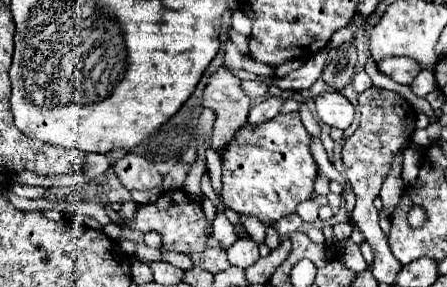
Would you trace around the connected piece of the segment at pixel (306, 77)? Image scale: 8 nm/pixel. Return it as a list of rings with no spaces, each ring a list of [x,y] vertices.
[[[319,51],[313,57],[307,59],[305,65],[301,65],[297,71],[291,71],[291,75],[287,77],[271,77],[273,85],[281,87],[281,89],[291,89],[291,91],[299,91],[299,89],[309,89],[323,71],[323,65],[327,61],[327,51]]]

